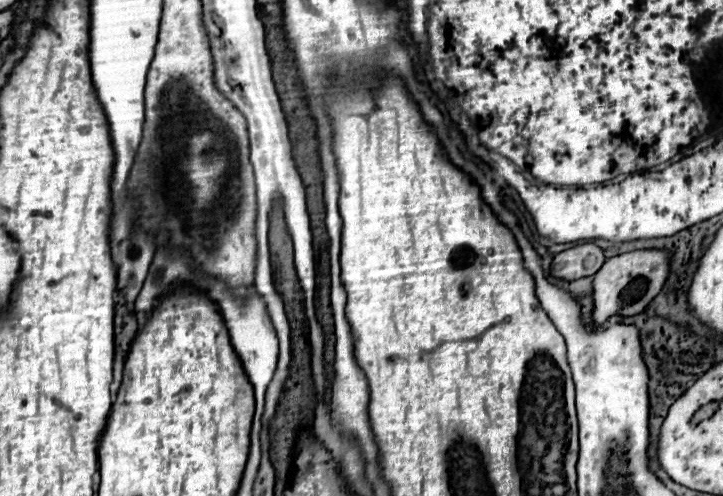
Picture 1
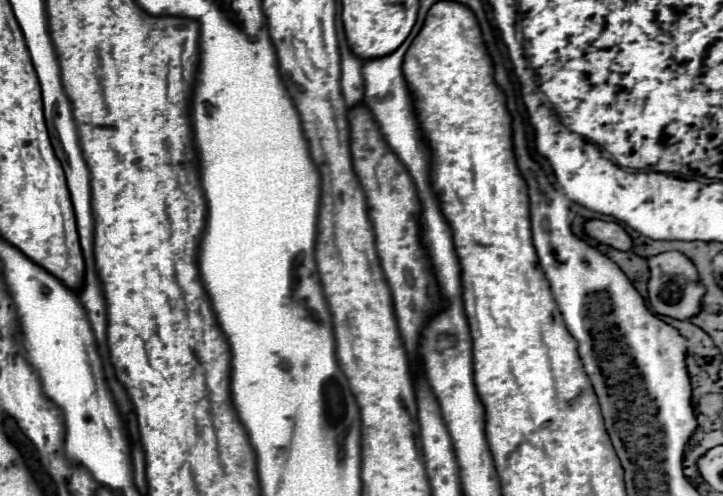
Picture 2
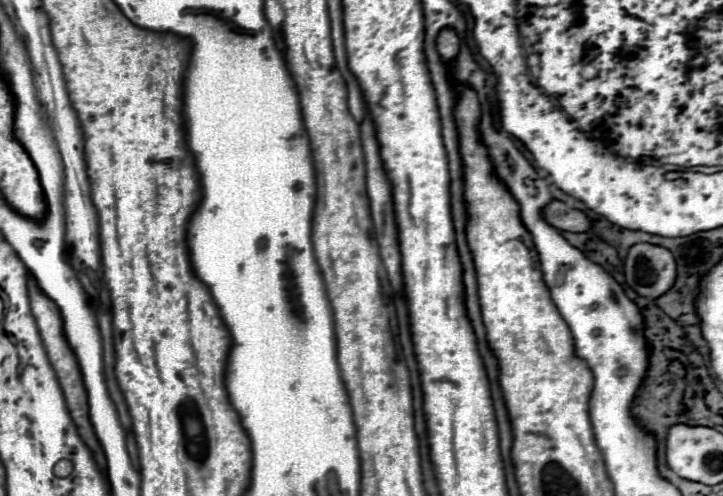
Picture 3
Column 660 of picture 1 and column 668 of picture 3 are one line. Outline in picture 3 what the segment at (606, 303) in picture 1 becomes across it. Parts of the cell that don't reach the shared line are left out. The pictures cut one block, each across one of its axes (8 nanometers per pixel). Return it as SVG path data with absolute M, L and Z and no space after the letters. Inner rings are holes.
M648 242L630 246L622 270L626 284L646 298L662 296L670 290L676 278L676 262L672 252Z

